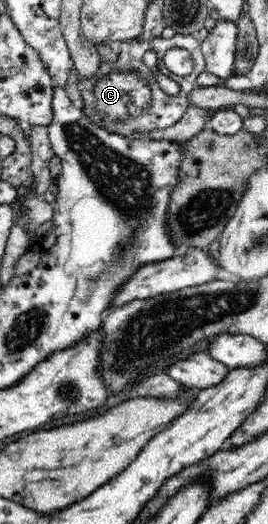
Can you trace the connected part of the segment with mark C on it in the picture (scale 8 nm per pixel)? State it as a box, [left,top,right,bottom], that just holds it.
[78,33,205,138]

